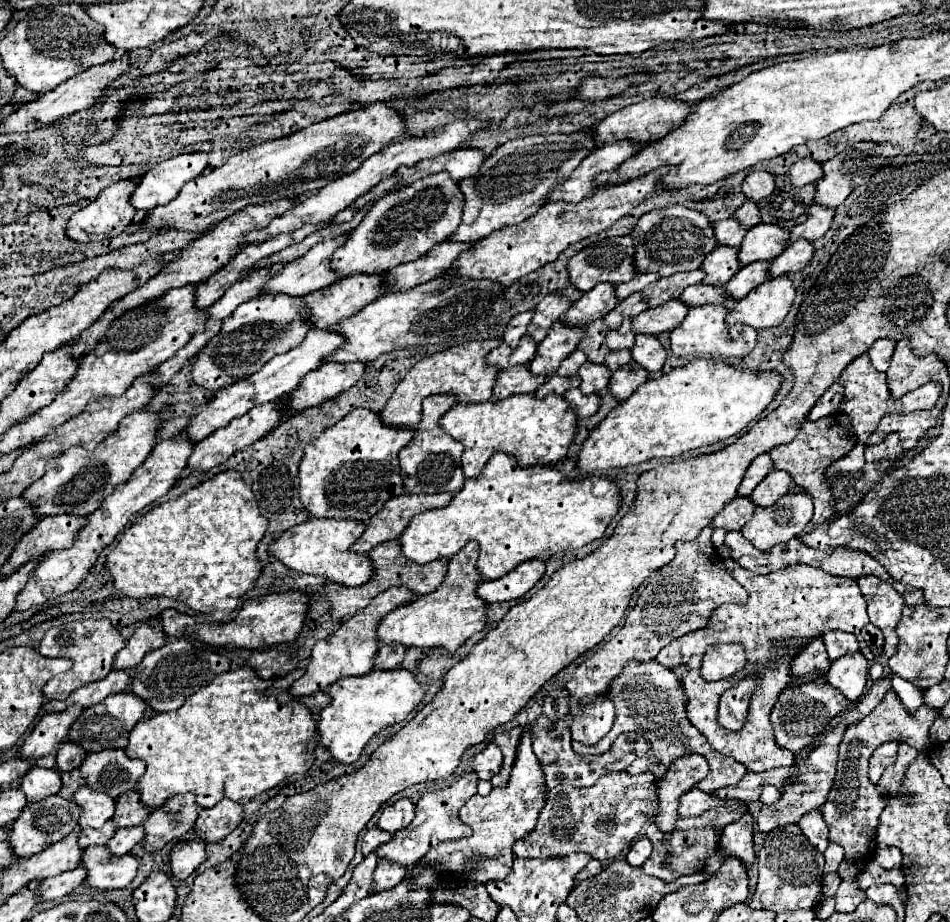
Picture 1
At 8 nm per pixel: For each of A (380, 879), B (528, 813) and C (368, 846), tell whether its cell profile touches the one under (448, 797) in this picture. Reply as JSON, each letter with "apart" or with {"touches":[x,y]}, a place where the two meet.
{"A":{"touches":[395,863]},"B":{"touches":[457,839]},"C":{"touches":[384,842]}}

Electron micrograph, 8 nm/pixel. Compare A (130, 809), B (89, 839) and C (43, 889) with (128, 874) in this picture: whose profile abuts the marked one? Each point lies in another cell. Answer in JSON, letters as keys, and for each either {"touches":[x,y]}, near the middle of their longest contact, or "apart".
{"A":"apart","B":{"touches":[94,844]},"C":{"touches":[86,872]}}

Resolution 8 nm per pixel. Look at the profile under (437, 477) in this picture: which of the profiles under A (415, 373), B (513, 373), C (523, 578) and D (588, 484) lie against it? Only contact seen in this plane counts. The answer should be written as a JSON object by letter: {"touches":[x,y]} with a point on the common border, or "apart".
{"A":{"touches":[431,395]},"B":"apart","C":"apart","D":{"touches":[461,487]}}

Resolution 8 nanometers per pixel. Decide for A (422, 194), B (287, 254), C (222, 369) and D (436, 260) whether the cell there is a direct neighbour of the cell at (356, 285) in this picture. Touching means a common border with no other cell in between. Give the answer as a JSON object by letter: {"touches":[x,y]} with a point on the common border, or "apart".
{"A":{"touches":[361,273]},"B":"apart","C":{"touches":[303,313]},"D":{"touches":[386,281]}}

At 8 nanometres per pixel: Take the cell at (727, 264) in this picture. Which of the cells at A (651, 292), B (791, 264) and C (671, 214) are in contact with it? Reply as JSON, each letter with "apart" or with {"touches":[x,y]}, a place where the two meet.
{"A":{"touches":[703,273]},"B":"apart","C":{"touches":[705,256]}}

